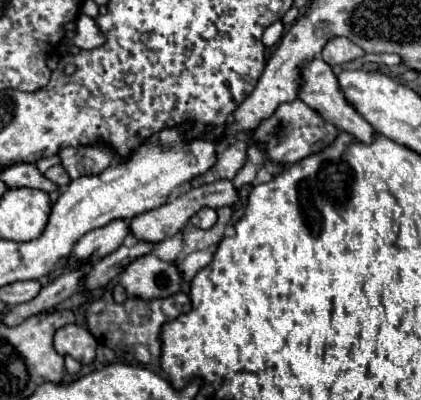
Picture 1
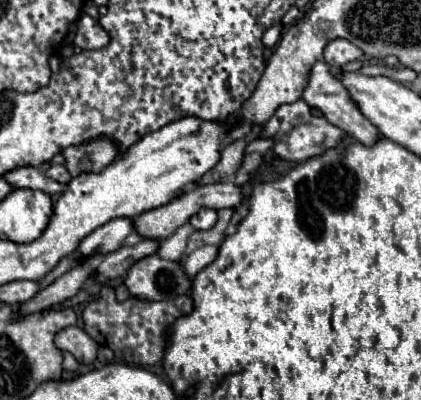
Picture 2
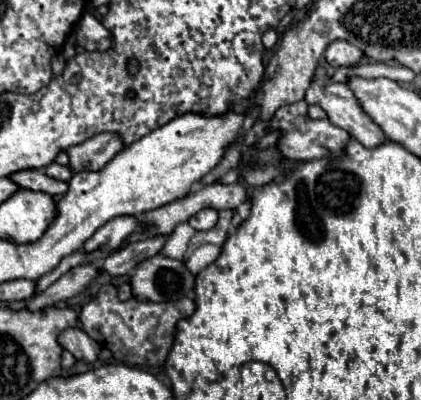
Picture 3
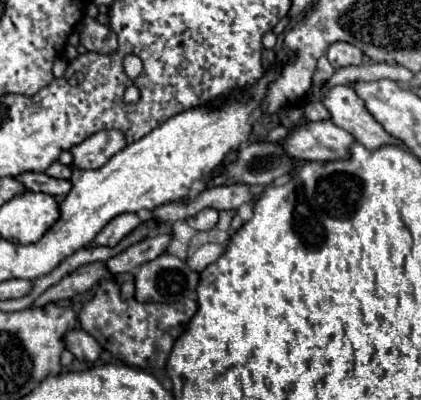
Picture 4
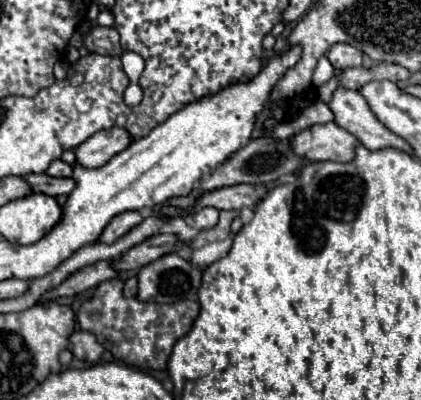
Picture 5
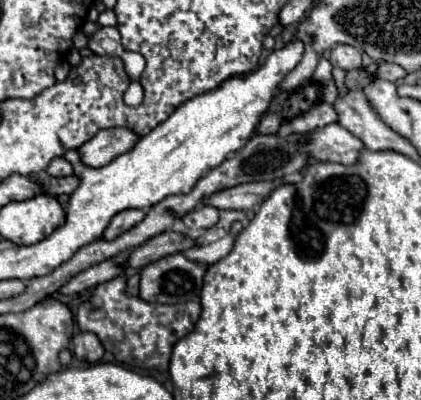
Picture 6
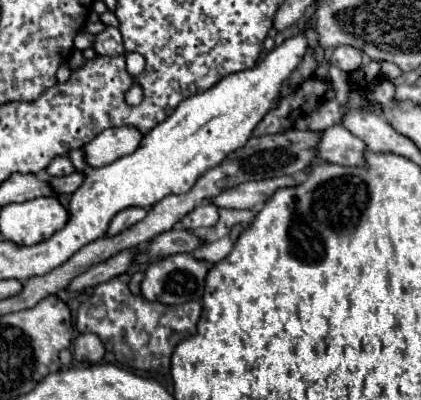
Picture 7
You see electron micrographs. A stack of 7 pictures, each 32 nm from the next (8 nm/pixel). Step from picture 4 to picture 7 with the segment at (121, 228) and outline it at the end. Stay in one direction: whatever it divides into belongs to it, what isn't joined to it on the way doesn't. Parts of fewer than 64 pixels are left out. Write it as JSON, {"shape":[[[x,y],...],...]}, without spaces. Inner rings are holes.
{"shape":[[[126,208],[126,210],[118,212],[112,218],[106,236],[116,236],[116,232],[124,232],[124,228],[130,228],[132,224],[140,222],[144,216],[146,216],[146,210],[144,208]]]}

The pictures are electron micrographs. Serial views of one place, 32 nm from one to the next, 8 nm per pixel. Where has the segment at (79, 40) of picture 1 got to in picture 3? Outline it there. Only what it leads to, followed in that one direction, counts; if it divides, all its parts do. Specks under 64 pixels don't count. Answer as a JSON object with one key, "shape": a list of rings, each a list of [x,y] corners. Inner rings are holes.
{"shape":[[[84,14],[78,22],[78,30],[76,30],[76,44],[82,46],[84,50],[108,50],[112,46],[114,38],[112,34],[92,16],[92,14]]]}

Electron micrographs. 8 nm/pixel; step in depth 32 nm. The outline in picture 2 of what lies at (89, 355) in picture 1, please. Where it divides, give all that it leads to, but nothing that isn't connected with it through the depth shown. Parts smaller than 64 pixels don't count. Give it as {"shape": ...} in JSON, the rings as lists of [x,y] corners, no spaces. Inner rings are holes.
{"shape":[[[68,326],[60,330],[54,342],[62,352],[70,352],[82,364],[90,364],[96,360],[98,344],[80,326]]]}

